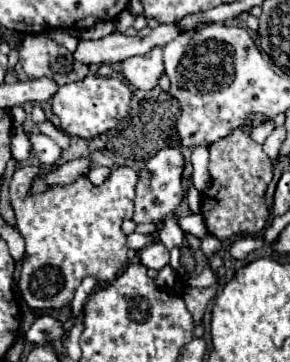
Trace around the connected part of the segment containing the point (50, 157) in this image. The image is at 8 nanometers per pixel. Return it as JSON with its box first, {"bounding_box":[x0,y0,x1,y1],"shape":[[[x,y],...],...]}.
{"bounding_box":[29,133,61,167],"shape":[[[41,133],[29,135],[29,139],[31,139],[31,145],[33,145],[33,151],[35,151],[37,159],[39,159],[45,167],[53,167],[53,165],[59,163],[59,159],[61,159],[61,149],[59,149],[59,145],[57,145],[53,139],[49,139],[49,137],[41,135]]]}

